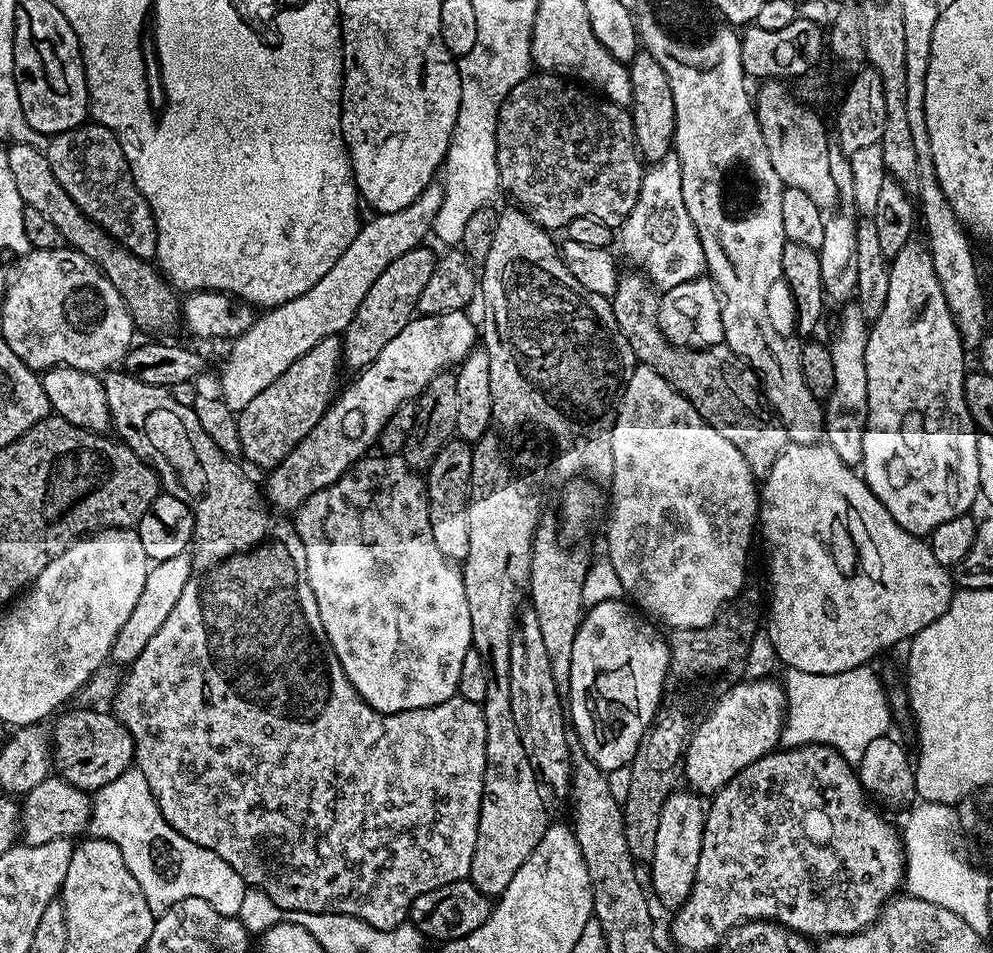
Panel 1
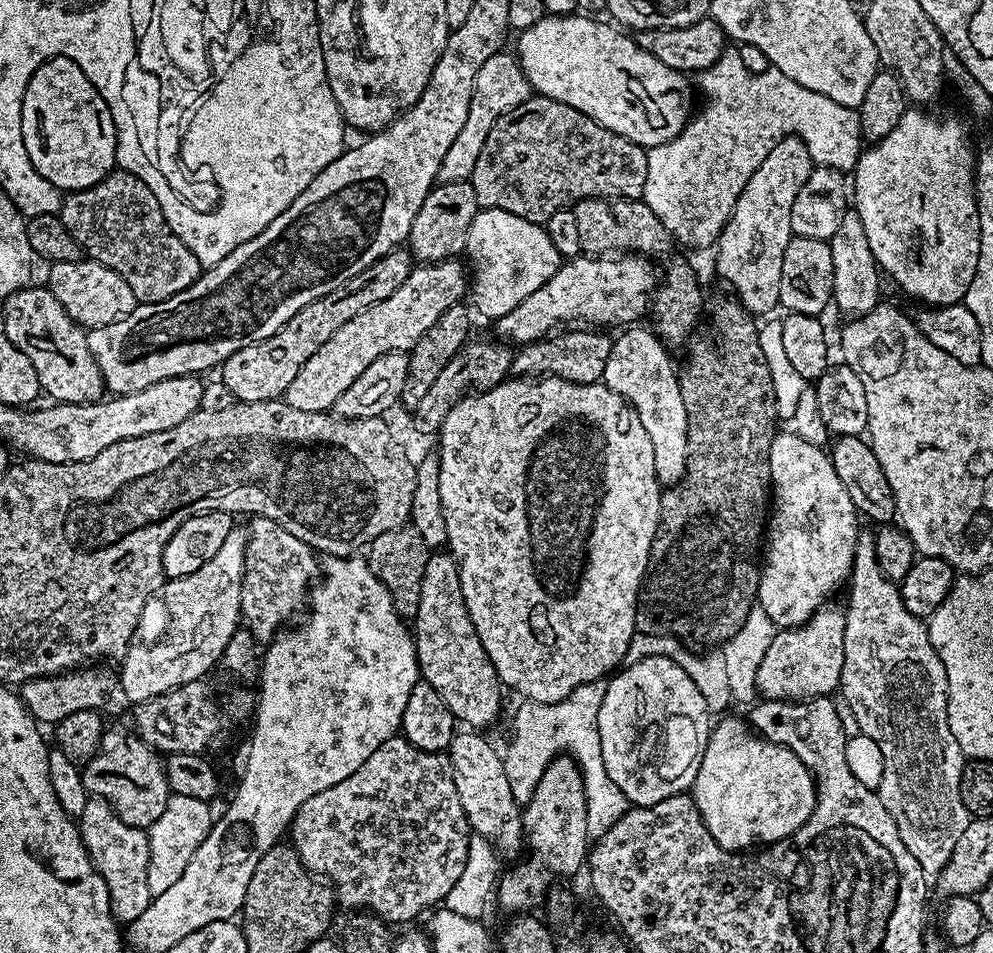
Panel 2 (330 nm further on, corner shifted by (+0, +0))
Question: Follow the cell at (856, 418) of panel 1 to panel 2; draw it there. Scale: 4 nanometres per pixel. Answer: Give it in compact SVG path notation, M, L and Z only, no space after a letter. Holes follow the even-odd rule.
M861 531L856 537L852 575L846 585L848 604L844 613L844 657L842 678L838 689L844 695L852 716L856 719L859 735L874 738L882 750L882 782L878 789L880 800L890 810L890 818L898 826L898 834L918 858L925 874L939 874L950 862L950 854L962 830L970 819L966 806L962 806L960 779L966 763L964 751L958 746L948 721L948 683L946 666L934 650L928 637L927 623L910 614L900 597L900 589L887 580L878 566L874 554L874 536L871 531Z

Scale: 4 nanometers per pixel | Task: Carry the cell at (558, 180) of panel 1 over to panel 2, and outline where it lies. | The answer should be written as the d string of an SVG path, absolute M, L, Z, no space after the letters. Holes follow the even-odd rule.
M533 94L526 102L514 106L514 110L502 114L502 118L494 122L490 134L486 134L482 154L478 154L478 162L474 162L470 179L474 194L478 194L478 209L502 210L544 226L554 214L558 214L558 210L571 208L579 200L641 199L646 186L647 165L648 153L641 144L635 144L622 134L614 134L614 130L574 110L574 106Z

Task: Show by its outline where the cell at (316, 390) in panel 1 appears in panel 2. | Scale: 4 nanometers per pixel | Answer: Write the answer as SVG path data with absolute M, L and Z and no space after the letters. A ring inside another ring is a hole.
M459 259L439 260L436 264L421 263L413 267L412 272L390 294L374 306L362 310L355 318L350 318L346 326L340 327L315 354L306 361L306 366L298 370L294 382L284 391L283 399L294 410L327 412L334 402L354 383L354 378L387 352L408 352L442 318L450 306L461 303L466 296L466 268ZM465 292L465 294L464 294ZM464 296L464 297L463 297Z

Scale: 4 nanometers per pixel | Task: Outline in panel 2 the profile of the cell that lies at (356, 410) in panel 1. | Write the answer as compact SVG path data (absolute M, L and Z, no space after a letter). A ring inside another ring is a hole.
M581 254L565 259L548 282L495 321L495 335L509 345L523 346L543 340L553 330L573 322L580 326L607 326L609 329L635 325L643 321L640 319L649 311L658 287L658 272L652 269L652 264L649 257L639 254L620 254L615 258L608 254Z

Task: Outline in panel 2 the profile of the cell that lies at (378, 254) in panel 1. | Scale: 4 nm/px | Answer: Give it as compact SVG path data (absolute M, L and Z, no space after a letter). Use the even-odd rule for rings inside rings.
M501 50L495 52L486 62L482 62L482 70L478 70L478 78L474 78L474 90L470 94L470 110L466 113L466 123L462 125L462 131L458 138L450 142L450 150L446 150L446 158L438 166L437 181L441 184L446 182L458 182L469 179L474 170L474 162L478 162L478 154L482 154L482 145L486 143L486 134L514 106L526 102L533 95L532 87L528 85L526 74L520 68L520 61L511 51Z

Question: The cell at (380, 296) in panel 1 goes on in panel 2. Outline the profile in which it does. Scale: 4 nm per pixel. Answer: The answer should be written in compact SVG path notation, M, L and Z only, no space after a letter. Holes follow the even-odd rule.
M471 179L458 182L437 183L426 194L422 206L414 214L414 226L410 226L410 234L406 241L407 251L411 252L413 261L425 264L436 264L439 260L451 260L459 257L467 246L467 234L478 211L478 194L474 194Z

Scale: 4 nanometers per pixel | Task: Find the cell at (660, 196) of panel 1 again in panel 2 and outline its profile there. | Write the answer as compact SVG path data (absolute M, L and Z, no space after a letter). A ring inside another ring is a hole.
M725 50L718 58L718 62L714 62L714 66L710 66L705 72L699 73L698 80L700 80L701 90L704 91L705 108L701 112L699 109L689 119L688 125L670 142L647 149L646 186L644 187L642 199L644 203L650 206L650 210L654 210L654 214L658 214L662 226L666 226L668 233L679 243L681 240L682 243L689 244L692 248L709 247L708 249L711 249L719 241L722 230L728 225L728 219L732 217L732 212L736 209L736 203L746 186L746 182L750 182L754 170L758 170L758 166L762 166L766 154L770 154L770 150L774 150L774 146L778 146L778 142L782 142L782 138L795 135L799 140L804 140L812 155L813 165L821 168L835 168L838 172L848 174L855 169L857 162L859 162L862 151L859 111L850 106L842 106L838 102L834 102L834 98L826 98L826 94L806 90L806 86L798 86L798 82L794 82L794 78L786 78L786 74L782 74L777 68L770 67L765 73L752 73L742 64L742 58L739 57L736 50Z

